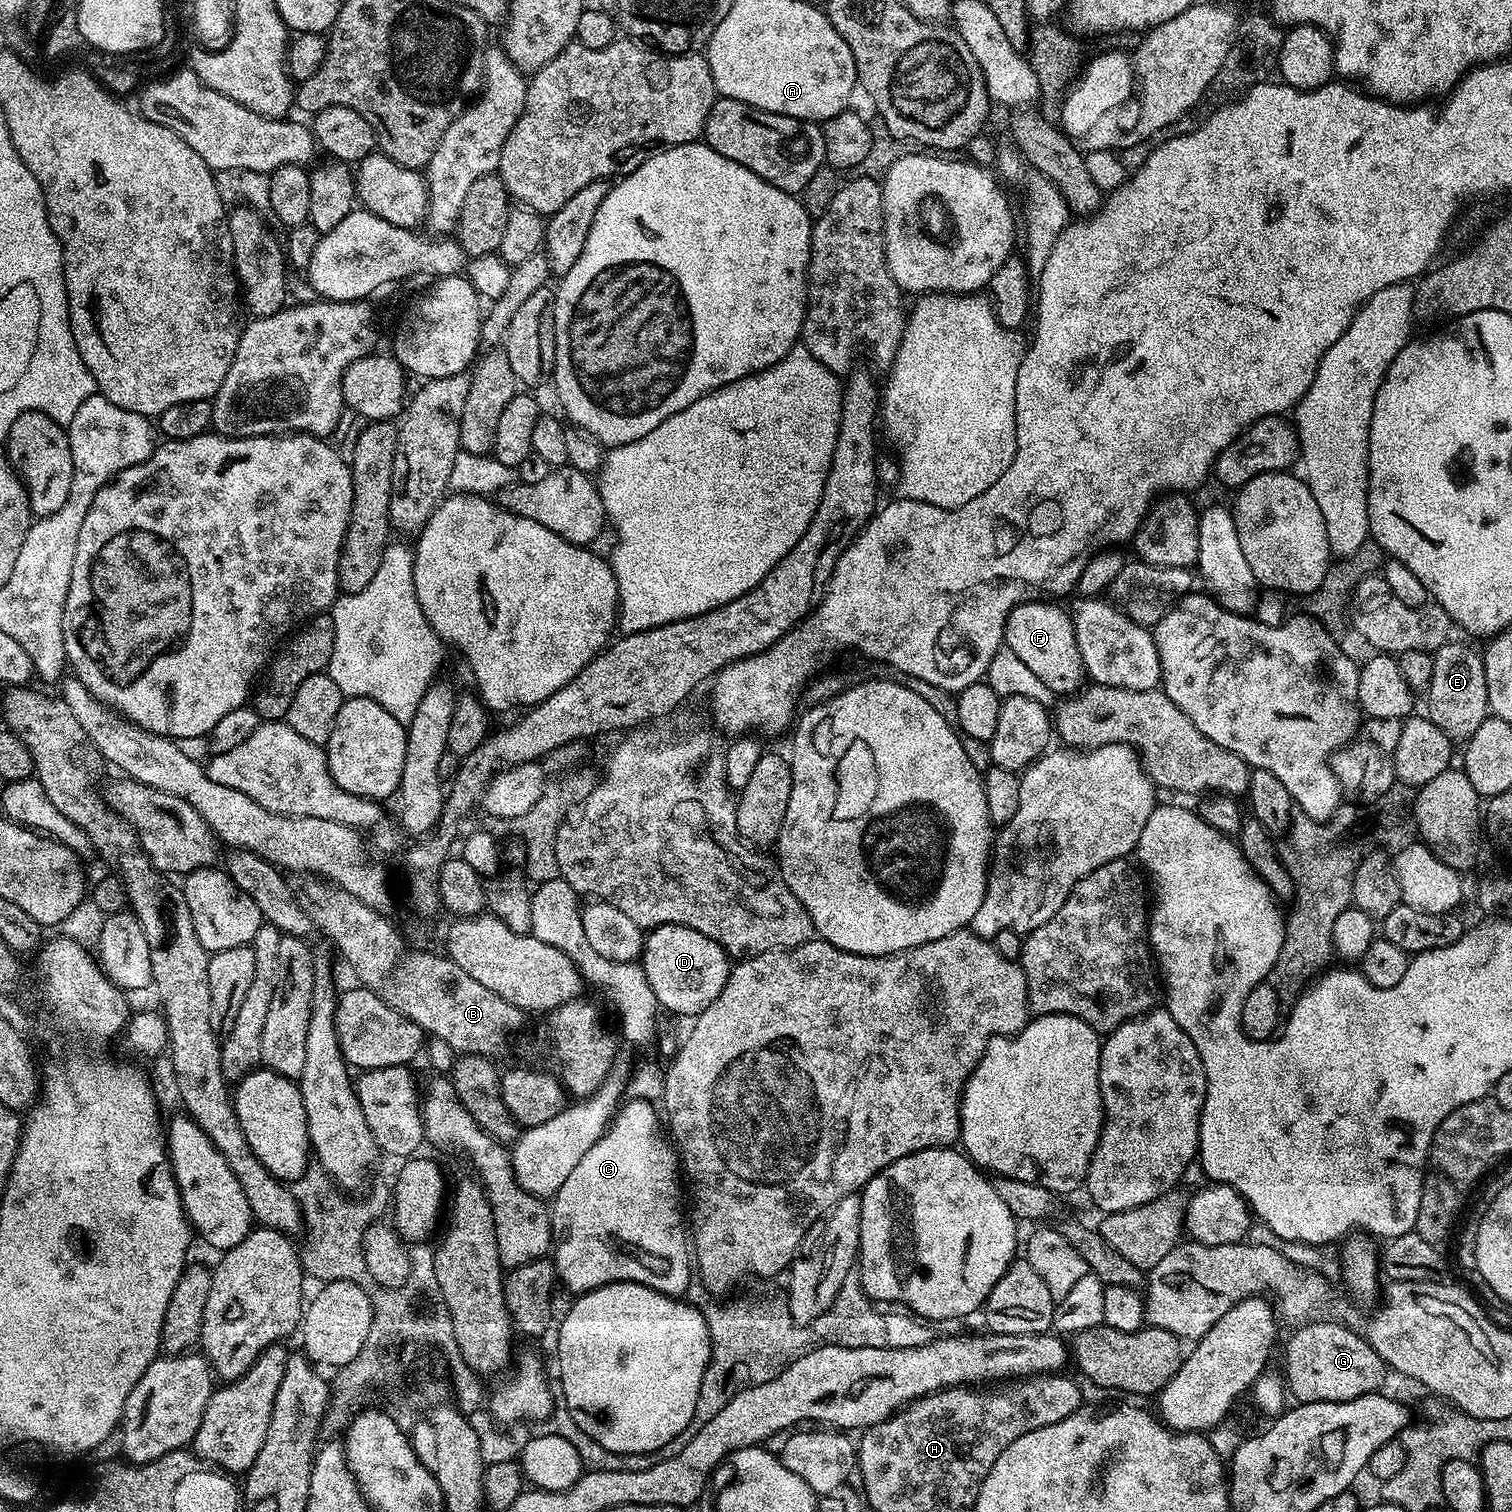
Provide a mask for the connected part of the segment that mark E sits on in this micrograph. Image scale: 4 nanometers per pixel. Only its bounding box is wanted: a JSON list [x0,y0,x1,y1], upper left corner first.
[1426,644,1490,742]

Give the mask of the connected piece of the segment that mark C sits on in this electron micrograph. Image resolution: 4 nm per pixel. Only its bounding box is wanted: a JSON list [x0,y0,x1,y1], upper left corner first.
[550,1100,694,1298]

